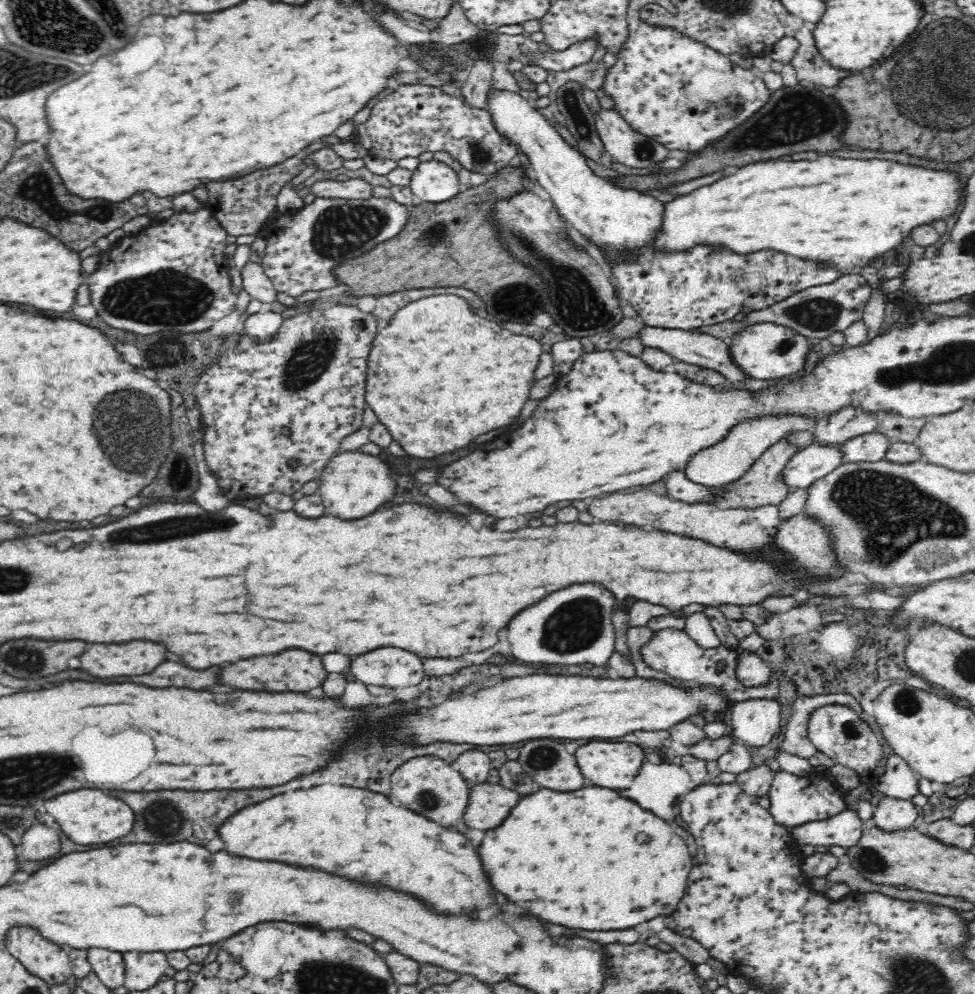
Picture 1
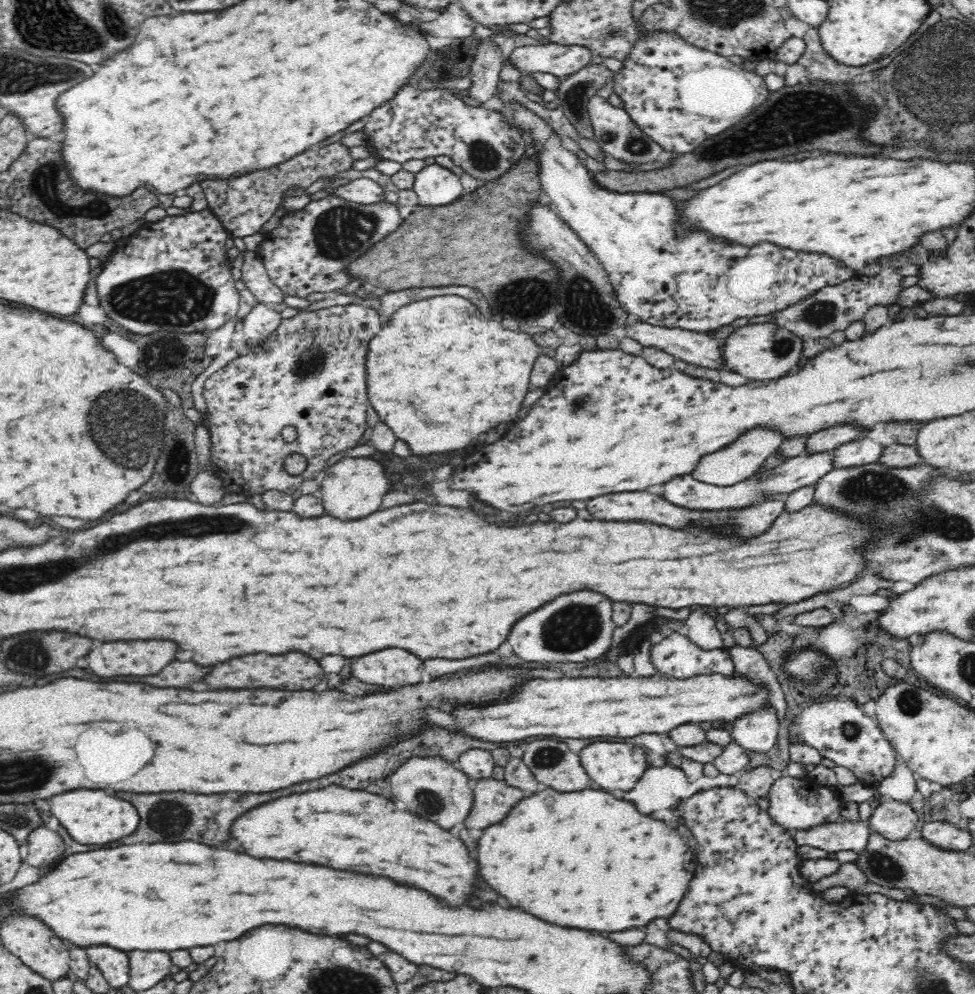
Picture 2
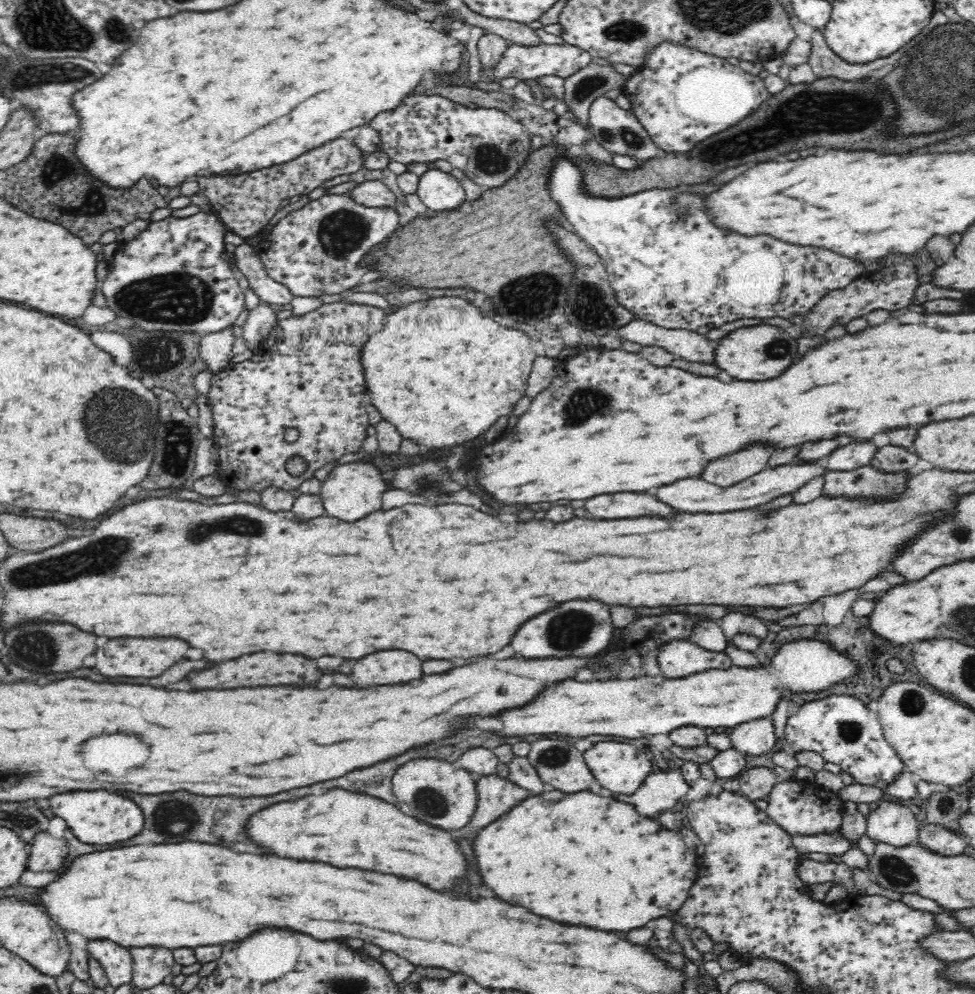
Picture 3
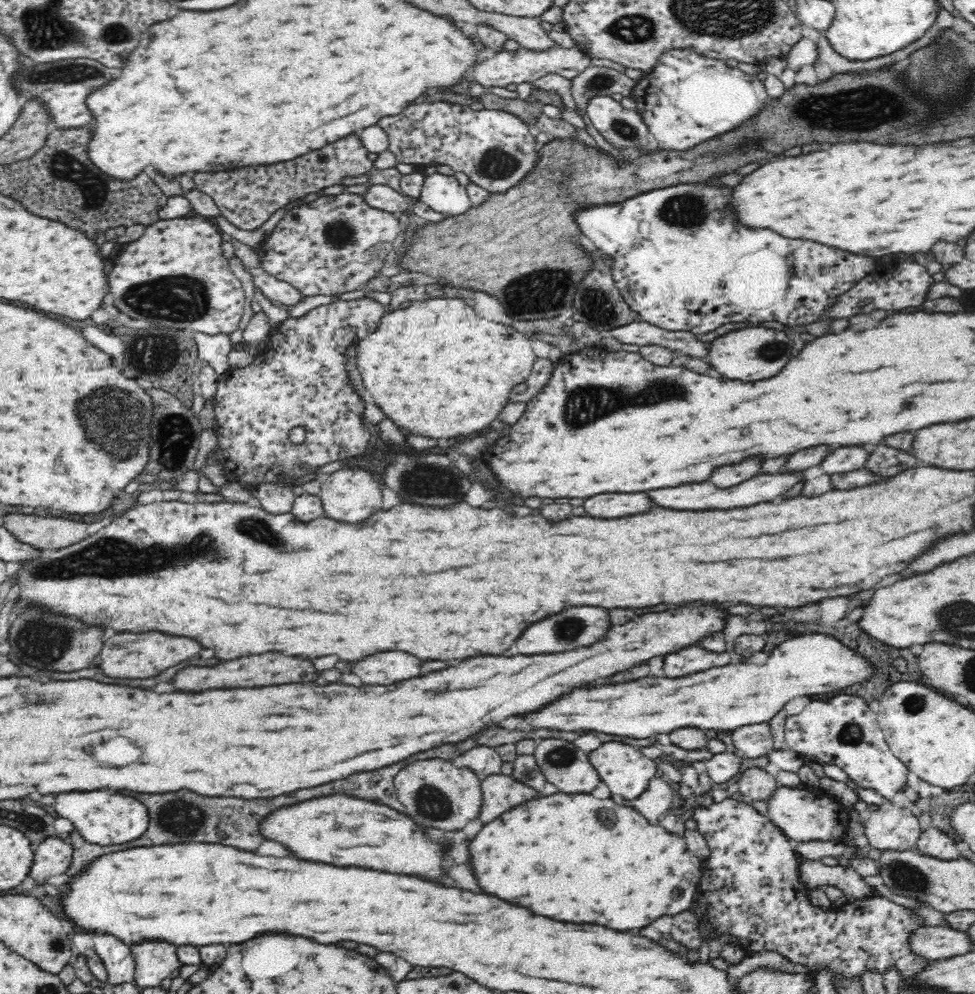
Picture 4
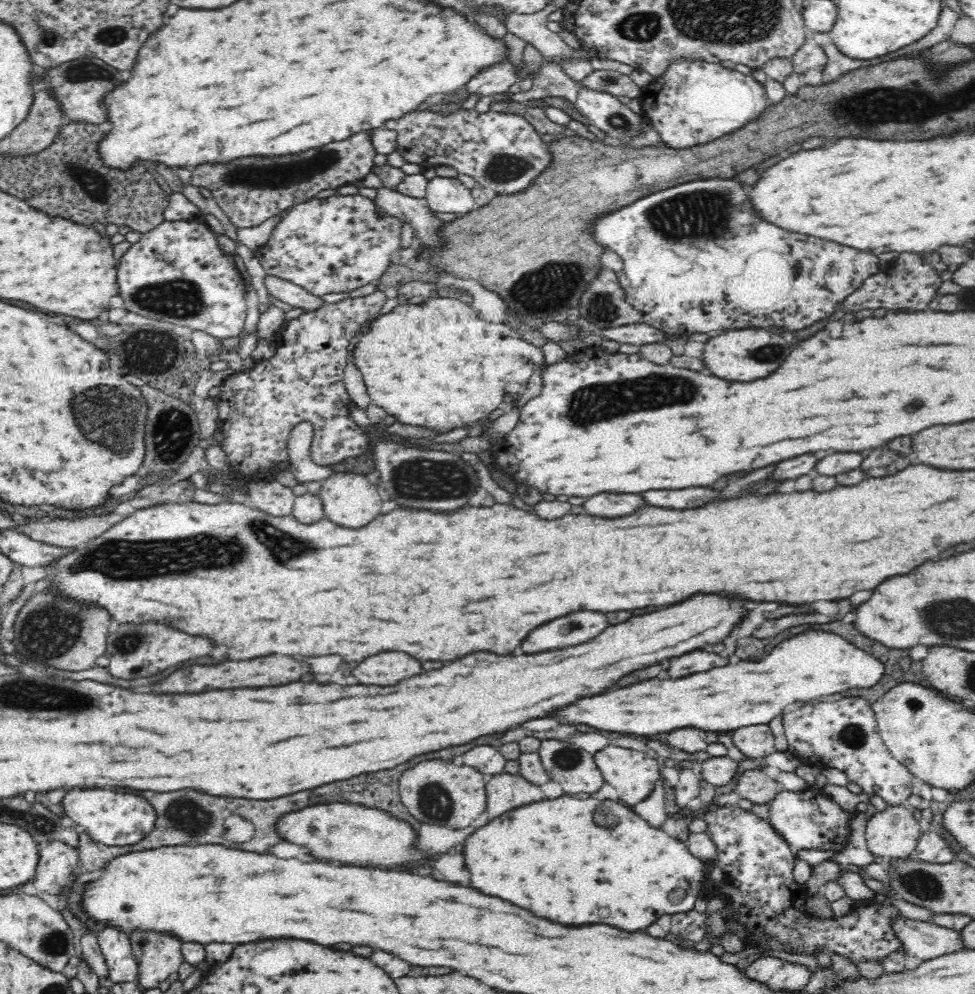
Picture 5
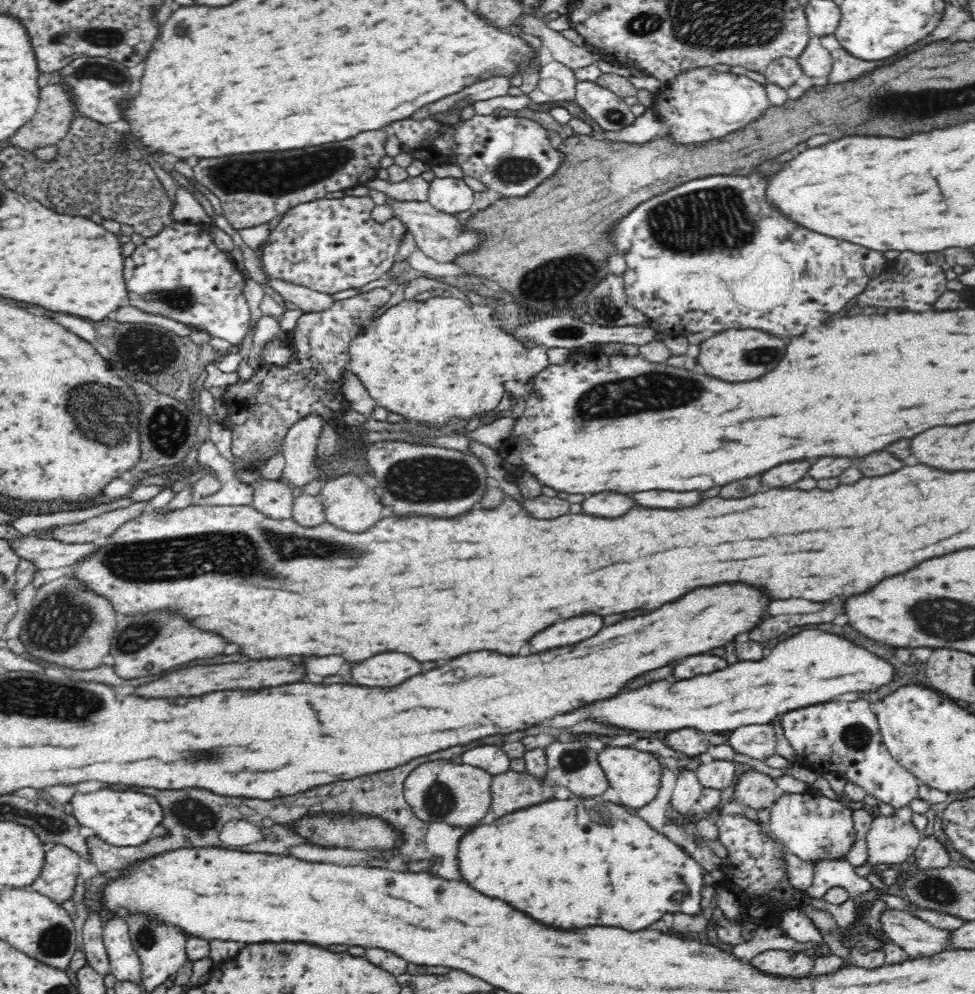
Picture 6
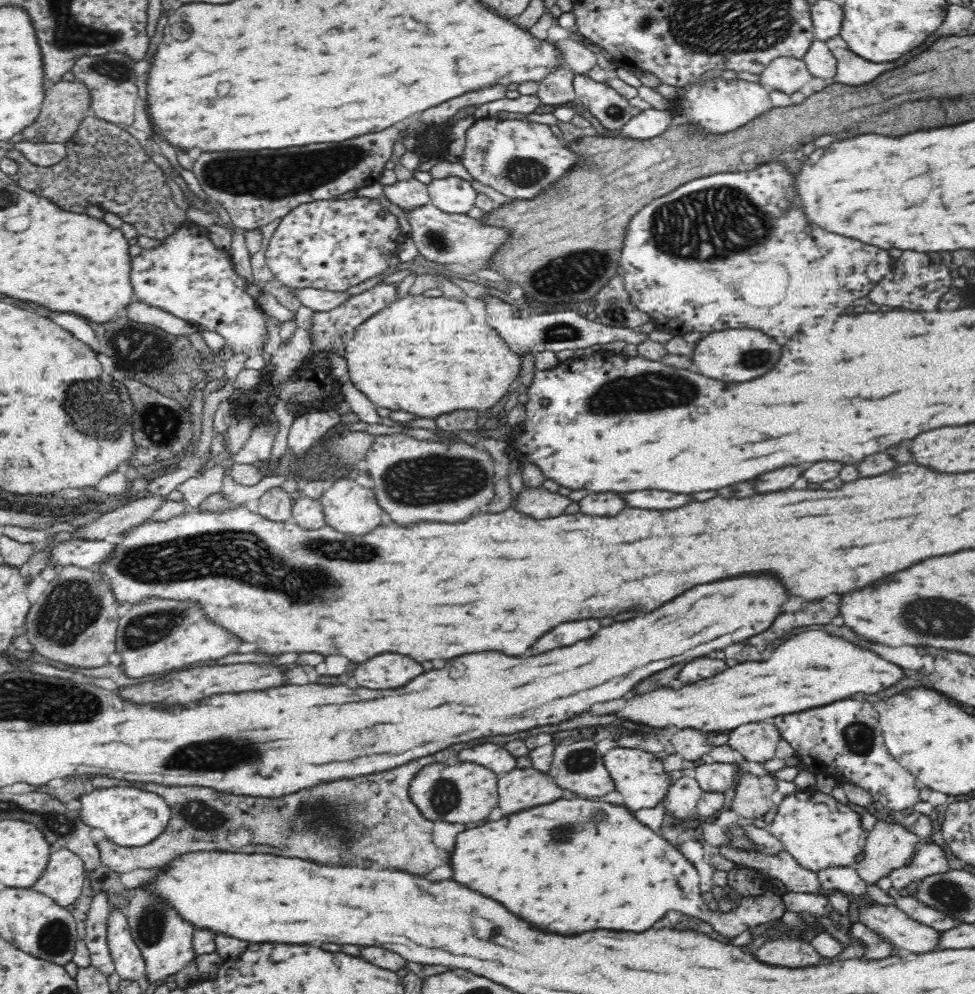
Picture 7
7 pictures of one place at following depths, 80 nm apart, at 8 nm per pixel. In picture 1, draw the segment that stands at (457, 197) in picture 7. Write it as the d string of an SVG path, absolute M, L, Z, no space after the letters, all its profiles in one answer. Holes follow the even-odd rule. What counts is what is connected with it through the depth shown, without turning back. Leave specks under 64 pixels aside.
M436 159L420 162L412 171L411 192L423 202L439 204L454 198L460 192L456 171Z

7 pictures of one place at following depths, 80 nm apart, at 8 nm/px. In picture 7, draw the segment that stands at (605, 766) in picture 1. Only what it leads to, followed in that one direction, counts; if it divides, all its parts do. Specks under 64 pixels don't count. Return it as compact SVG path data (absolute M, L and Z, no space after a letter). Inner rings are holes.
M612 748L604 758L616 786L617 791L626 798L626 808L629 810L642 810L642 808L656 808L673 786L673 781L666 774L662 760L658 760L650 752L642 752L636 748Z

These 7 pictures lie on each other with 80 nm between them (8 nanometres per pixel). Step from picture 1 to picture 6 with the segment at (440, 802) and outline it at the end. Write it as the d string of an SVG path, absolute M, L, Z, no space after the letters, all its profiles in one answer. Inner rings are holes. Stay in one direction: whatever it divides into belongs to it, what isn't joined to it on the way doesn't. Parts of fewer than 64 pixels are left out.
M430 762L412 772L405 783L405 797L420 820L448 822L452 826L470 826L480 822L492 806L492 782L495 776L468 764Z

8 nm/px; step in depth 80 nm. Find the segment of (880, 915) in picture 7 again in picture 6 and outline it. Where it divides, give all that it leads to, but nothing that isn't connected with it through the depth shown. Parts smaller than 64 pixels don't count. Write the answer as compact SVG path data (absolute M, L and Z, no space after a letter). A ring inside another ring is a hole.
M886 908L880 921L888 940L898 944L910 956L930 956L946 950L949 931L932 926L914 915Z

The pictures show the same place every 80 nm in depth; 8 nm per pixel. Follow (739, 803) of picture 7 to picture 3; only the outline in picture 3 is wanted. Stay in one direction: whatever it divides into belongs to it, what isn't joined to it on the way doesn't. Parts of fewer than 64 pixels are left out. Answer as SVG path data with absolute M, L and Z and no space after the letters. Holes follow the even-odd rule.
M763 767L750 768L738 777L741 795L752 801L766 799L779 782L773 769Z

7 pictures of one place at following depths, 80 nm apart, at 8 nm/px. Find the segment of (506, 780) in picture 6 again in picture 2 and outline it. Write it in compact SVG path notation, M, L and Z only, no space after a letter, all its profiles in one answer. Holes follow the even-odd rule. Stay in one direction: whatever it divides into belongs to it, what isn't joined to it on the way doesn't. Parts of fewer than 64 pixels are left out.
M482 778L476 782L476 796L470 816L465 821L468 830L484 830L500 822L510 808L524 798L524 791L509 786L505 780Z

